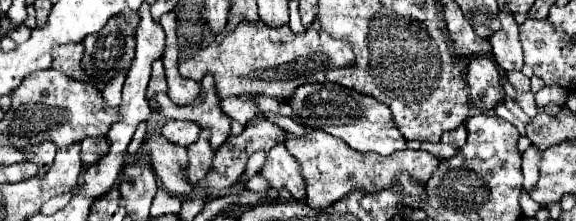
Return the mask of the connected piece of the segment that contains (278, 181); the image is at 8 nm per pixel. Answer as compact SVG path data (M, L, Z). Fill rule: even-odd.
M278 144L268 152L268 158L260 174L270 182L270 188L290 190L294 200L306 198L306 182L300 164L298 160L294 160L294 156L288 154L284 144Z

